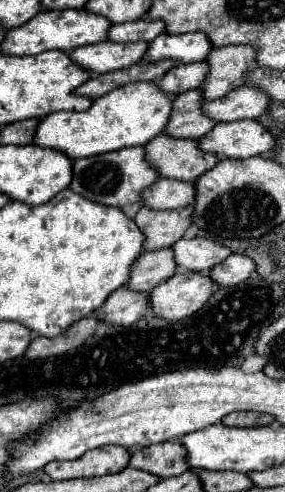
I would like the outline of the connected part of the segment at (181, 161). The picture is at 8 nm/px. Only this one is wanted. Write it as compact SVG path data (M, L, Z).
M165 134L145 144L145 154L149 166L153 166L161 178L185 182L195 182L217 164L217 156L201 152L195 140L173 140Z

